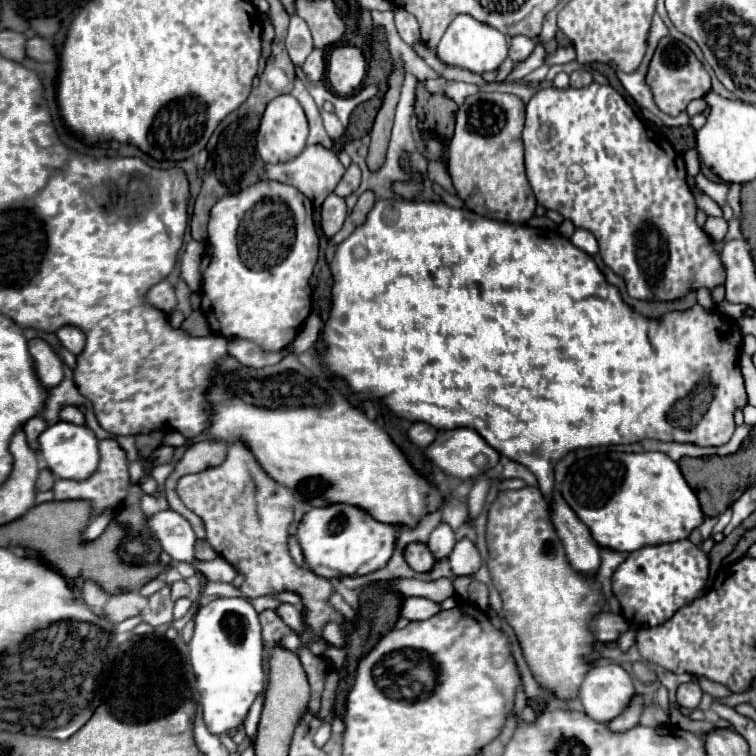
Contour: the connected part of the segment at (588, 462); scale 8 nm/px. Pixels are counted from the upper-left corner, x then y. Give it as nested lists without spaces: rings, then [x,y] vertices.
[[[648,451],[648,453],[604,453],[594,455],[590,459],[578,459],[566,473],[566,479],[560,483],[558,491],[562,499],[572,507],[578,519],[592,531],[594,541],[600,547],[608,547],[614,551],[632,553],[644,545],[660,545],[672,543],[678,539],[686,539],[692,529],[696,529],[704,513],[700,511],[698,499],[694,491],[688,487],[682,477],[678,465],[664,453]]]

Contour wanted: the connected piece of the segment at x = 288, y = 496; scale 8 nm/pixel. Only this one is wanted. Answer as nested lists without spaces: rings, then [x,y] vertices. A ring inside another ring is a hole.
[[[232,443],[222,465],[210,467],[202,473],[184,475],[178,481],[178,495],[190,511],[204,519],[208,533],[206,541],[210,547],[244,575],[240,587],[246,589],[244,593],[248,593],[248,585],[266,585],[266,593],[304,593],[304,607],[308,611],[306,621],[312,627],[312,633],[302,635],[304,641],[314,641],[326,621],[342,623],[340,613],[328,605],[328,597],[334,591],[330,581],[296,567],[288,553],[288,527],[294,515],[292,491],[272,481],[244,443]]]

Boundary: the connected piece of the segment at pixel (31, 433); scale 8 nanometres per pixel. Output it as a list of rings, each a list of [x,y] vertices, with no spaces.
[[[36,415],[36,417],[32,417],[32,419],[26,421],[24,433],[26,433],[28,445],[30,445],[32,449],[38,449],[38,435],[40,435],[46,427],[48,427],[48,423],[46,423],[46,419],[40,417],[40,415]]]

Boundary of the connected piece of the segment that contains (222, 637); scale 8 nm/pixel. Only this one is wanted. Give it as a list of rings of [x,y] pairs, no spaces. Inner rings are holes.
[[[214,599],[208,605],[200,607],[196,619],[194,619],[194,637],[190,641],[190,659],[192,669],[196,675],[196,687],[200,695],[202,705],[202,717],[210,733],[214,735],[234,735],[238,727],[244,725],[246,715],[258,697],[258,693],[264,691],[264,645],[262,645],[262,631],[258,613],[246,599]]]

